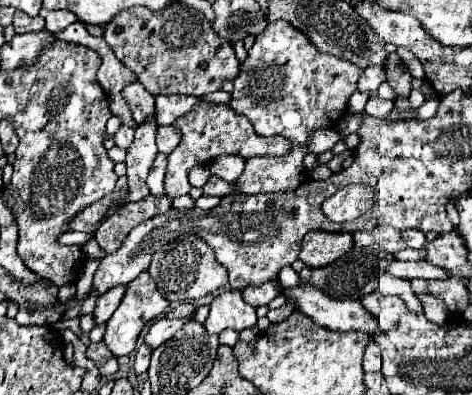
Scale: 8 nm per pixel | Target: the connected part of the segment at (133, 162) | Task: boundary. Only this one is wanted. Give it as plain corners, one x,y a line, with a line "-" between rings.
149,117
145,123
137,125
135,127
135,141
131,143
131,147
127,149
127,159
125,159
125,165
127,165
127,183
129,183
129,193
127,193
127,199
121,201
121,203
115,203
107,217
113,215
115,211
119,211
125,203
131,203
131,201
141,201
149,195
149,187
145,183
147,179
147,173
153,165
153,159
157,155
157,145
155,145
155,133
157,133
157,123
155,123
155,117

